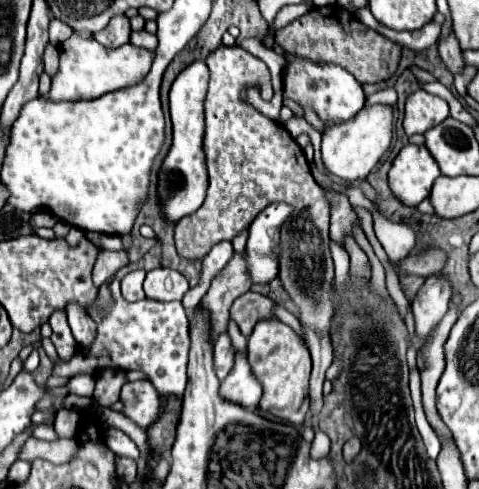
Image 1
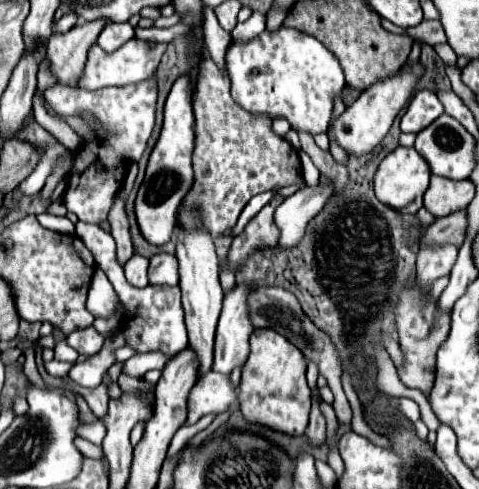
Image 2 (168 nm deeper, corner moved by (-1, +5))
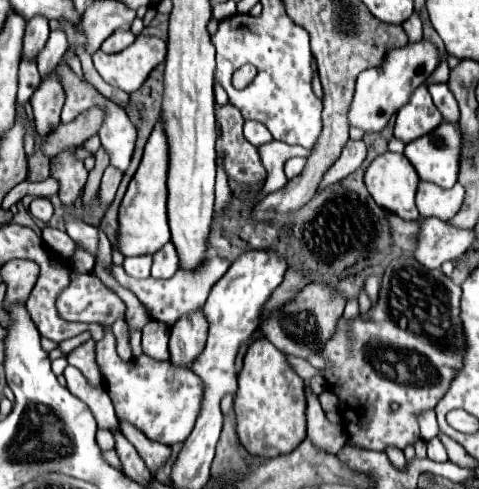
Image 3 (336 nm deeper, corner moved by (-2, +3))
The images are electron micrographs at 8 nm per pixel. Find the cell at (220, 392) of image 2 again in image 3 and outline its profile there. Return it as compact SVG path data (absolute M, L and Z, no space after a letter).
M110 327L104 329L104 339L96 343L96 361L104 375L104 387L112 399L116 417L140 429L148 439L174 445L182 443L194 429L202 401L202 383L190 369L178 369L170 361L154 361L140 355L130 361L122 361L116 353Z

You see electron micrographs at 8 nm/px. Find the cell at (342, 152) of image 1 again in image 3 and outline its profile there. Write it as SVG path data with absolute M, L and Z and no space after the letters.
M420 39L416 43L408 43L398 49L390 49L384 57L384 63L380 67L366 69L356 79L356 93L354 101L348 113L350 125L364 129L366 133L382 131L388 123L388 119L410 99L416 87L420 87L426 77L436 69L438 65L438 49L432 41Z

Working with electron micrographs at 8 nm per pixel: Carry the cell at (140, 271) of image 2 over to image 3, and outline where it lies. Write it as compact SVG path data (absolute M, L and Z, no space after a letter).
M138 255L138 257L126 257L124 259L126 273L136 277L136 279L150 277L150 265L152 265L152 255Z

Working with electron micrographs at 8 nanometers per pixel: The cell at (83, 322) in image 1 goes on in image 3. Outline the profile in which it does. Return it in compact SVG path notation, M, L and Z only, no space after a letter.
M90 339L90 341L82 343L80 347L76 347L72 353L68 353L68 363L78 367L90 385L98 387L98 385L102 385L102 377L100 377L96 359L94 359L94 345L96 345L96 341Z

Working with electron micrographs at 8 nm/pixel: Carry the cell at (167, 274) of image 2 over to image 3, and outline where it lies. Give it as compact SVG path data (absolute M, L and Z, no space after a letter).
M166 243L160 251L154 253L152 275L158 279L168 279L178 271L178 253L172 243Z

